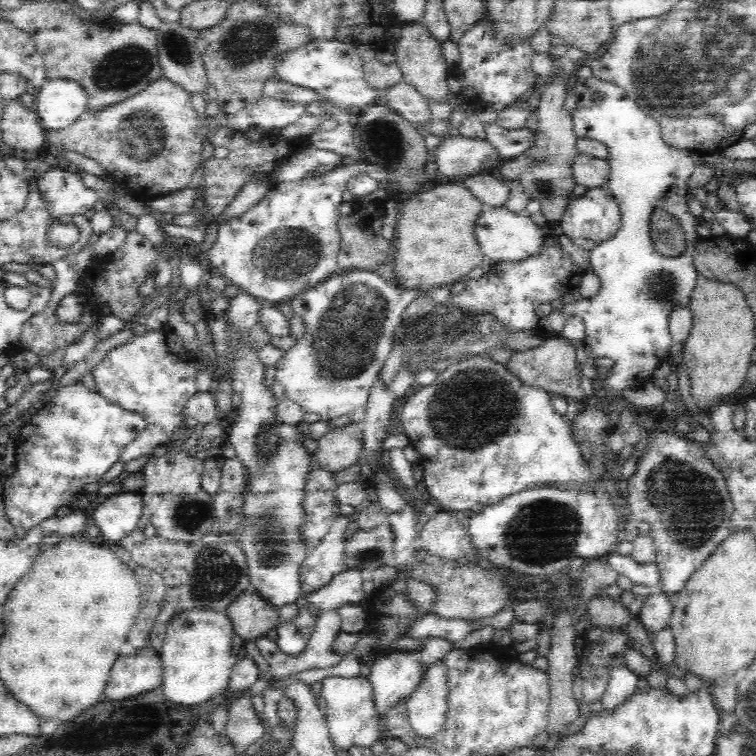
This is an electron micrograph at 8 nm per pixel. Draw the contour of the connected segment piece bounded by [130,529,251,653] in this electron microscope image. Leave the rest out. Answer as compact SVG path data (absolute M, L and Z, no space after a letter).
M216 529L189 543L154 535L137 544L130 553L138 567L146 567L161 574L166 585L162 611L158 614L149 643L158 653L162 651L168 624L174 616L196 608L225 612L232 601L251 588L244 553L236 542L230 541L230 537L220 534Z

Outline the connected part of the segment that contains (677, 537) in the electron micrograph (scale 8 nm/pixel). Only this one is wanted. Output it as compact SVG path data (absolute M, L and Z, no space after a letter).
M673 430L656 431L646 440L645 451L637 463L634 474L623 483L625 504L631 510L630 517L637 522L650 524L649 535L654 541L654 563L660 571L660 590L669 597L678 595L688 579L702 566L722 540L731 534L731 518L734 505L723 474L706 456L698 441L688 439Z

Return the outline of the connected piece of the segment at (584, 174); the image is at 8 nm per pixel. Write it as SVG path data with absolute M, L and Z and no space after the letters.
M579 155L574 160L572 173L576 185L587 189L607 187L610 180L610 165L597 157Z

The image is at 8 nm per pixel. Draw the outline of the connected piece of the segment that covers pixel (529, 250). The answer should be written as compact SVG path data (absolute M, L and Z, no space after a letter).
M483 204L481 215L474 229L482 255L498 262L522 262L534 254L538 254L546 244L548 234L538 227L529 216L522 212L515 213L506 207L494 208Z

